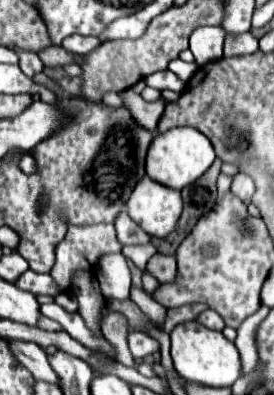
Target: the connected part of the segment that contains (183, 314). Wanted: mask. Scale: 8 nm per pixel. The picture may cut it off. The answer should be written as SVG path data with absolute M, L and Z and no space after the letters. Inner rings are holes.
M192 304L192 306L178 306L178 308L168 308L166 310L166 320L164 326L156 326L162 332L172 332L172 328L180 322L188 322L188 320L196 320L200 312L204 312L208 306L200 306L200 304Z

